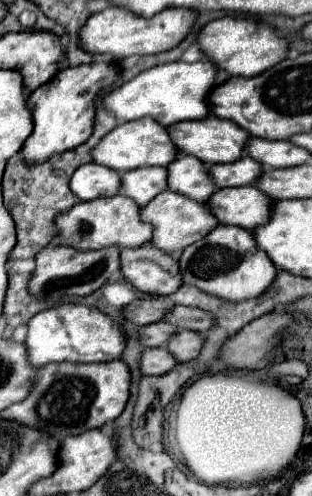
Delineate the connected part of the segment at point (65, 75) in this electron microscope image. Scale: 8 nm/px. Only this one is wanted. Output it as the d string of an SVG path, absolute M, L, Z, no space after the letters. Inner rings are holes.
M94 63L94 65L78 65L58 71L54 79L38 87L30 93L26 105L32 113L34 131L24 141L22 157L26 165L38 165L48 161L56 153L64 153L82 145L92 131L94 125L94 97L104 87L112 85L118 79L118 69L112 63Z

